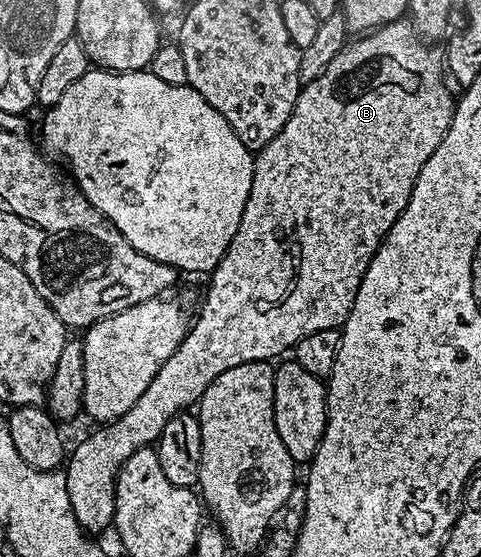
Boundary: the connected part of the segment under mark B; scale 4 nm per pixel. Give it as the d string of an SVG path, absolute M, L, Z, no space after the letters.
M399 19L390 21L378 29L372 29L369 33L363 33L347 40L346 46L324 67L322 75L316 75L316 79L305 82L301 86L296 107L284 123L282 130L274 136L269 143L262 149L257 150L254 159L254 174L252 175L252 191L248 195L248 203L244 207L244 215L240 219L240 227L232 239L226 254L220 259L220 263L209 274L208 281L210 286L206 289L206 298L202 301L202 310L196 313L193 318L190 330L186 337L176 347L168 359L164 359L164 367L156 371L156 379L148 383L144 395L124 411L115 421L103 424L95 433L90 433L78 446L69 450L64 462L64 472L66 474L66 486L68 487L68 499L72 503L72 511L80 523L80 527L90 535L102 533L114 524L114 512L116 511L116 483L124 463L136 451L153 446L159 435L164 431L164 426L168 424L168 419L172 419L178 413L187 412L191 407L197 406L201 401L204 391L224 371L232 371L232 367L240 367L240 363L252 363L253 361L273 362L274 357L281 358L282 352L293 350L294 344L304 335L312 335L312 331L328 331L329 329L341 330L342 325L348 319L352 311L352 303L356 299L356 291L360 291L360 283L364 279L364 271L368 271L368 263L376 255L380 243L388 235L392 223L408 207L408 199L412 195L412 187L428 159L432 159L432 151L440 147L448 127L452 123L452 115L456 104L455 94L450 94L450 89L446 86L448 73L444 68L444 57L437 53L430 45L425 45L416 32L415 26L409 20Z

